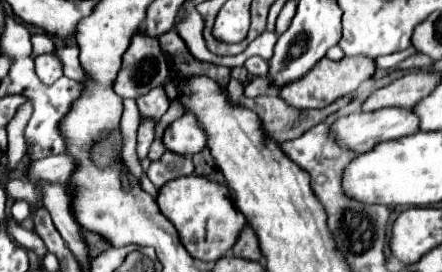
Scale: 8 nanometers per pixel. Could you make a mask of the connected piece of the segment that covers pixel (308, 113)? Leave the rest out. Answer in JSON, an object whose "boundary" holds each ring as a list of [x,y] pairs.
{"boundary":[[[231,79],[231,85],[227,87],[227,97],[233,105],[240,105],[249,111],[255,111],[257,117],[261,119],[261,125],[263,125],[263,133],[275,141],[275,143],[283,143],[283,141],[289,141],[289,139],[295,139],[295,137],[301,137],[307,129],[311,129],[311,125],[317,125],[319,121],[323,121],[327,115],[335,113],[337,109],[341,109],[343,105],[347,105],[347,97],[323,107],[323,109],[295,109],[291,105],[287,105],[281,97],[277,95],[263,95],[263,97],[248,98],[243,94],[243,83]]]}

